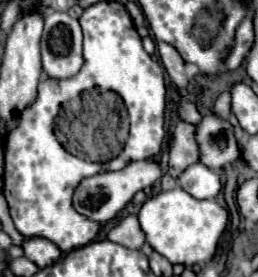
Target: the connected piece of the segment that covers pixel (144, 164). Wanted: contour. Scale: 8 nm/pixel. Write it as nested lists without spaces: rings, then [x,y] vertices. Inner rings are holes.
[[[142,160],[142,162],[130,162],[124,170],[118,172],[104,172],[104,174],[96,174],[92,178],[86,178],[78,190],[74,192],[74,208],[96,220],[96,222],[110,222],[116,218],[116,214],[132,200],[132,196],[138,190],[150,188],[156,180],[162,178],[162,166],[156,160]]]

